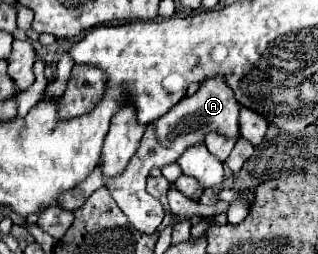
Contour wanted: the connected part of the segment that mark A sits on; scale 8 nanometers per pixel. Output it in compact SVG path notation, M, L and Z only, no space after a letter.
M210 78L210 80L202 82L200 90L194 96L182 98L162 118L158 118L158 120L154 120L146 126L146 132L140 140L140 146L138 146L136 154L130 158L130 162L128 162L128 166L124 168L122 174L118 174L114 178L106 178L100 170L100 164L98 164L90 172L86 182L82 182L82 186L76 186L80 192L70 192L68 190L68 192L62 192L58 196L58 206L72 212L72 210L80 208L94 190L104 186L112 192L114 200L118 202L118 206L122 208L122 212L128 216L130 224L136 230L140 230L142 234L154 234L158 230L158 226L162 224L164 208L154 196L150 196L146 192L146 178L148 178L150 170L152 168L164 168L164 166L176 162L186 148L190 148L194 144L202 144L204 136L210 130L222 132L226 136L236 136L238 134L238 112L240 112L238 102L236 102L232 90L226 86L224 78Z

